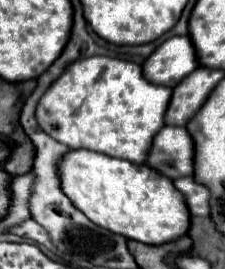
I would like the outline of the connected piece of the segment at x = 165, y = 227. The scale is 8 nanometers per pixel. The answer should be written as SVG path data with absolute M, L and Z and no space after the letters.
M69 150L59 162L59 178L61 178L61 190L65 190L65 196L73 202L75 208L81 208L87 218L115 234L121 234L129 240L177 240L189 230L189 210L185 208L183 194L173 186L173 182L151 170L145 164L133 164L129 160L117 160L103 154L93 154L91 150Z

